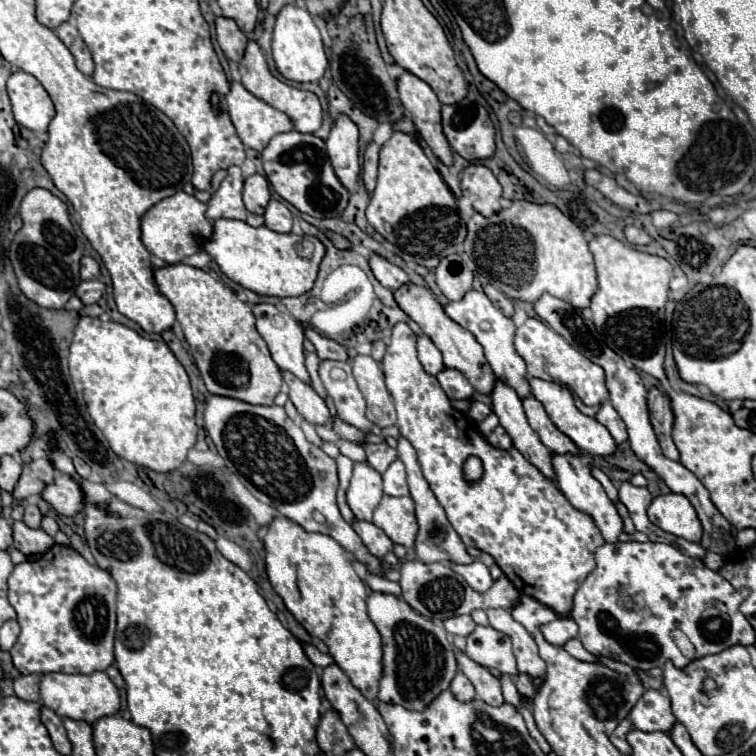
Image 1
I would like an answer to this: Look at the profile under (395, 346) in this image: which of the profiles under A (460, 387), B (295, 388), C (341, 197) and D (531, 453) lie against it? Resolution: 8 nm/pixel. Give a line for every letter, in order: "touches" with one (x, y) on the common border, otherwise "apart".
A: touches (442, 388)
B: apart
C: apart
D: touches (532, 463)

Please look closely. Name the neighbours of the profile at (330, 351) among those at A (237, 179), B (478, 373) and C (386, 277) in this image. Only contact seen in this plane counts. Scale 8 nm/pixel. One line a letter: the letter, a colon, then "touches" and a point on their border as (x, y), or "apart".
A: apart
B: apart
C: apart

